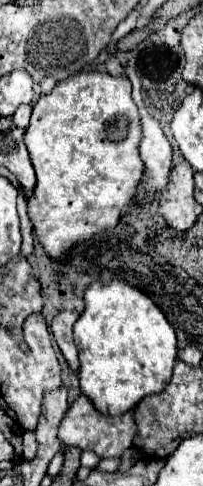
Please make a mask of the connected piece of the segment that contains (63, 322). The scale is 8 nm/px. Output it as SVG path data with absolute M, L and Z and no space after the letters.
M66 309L66 311L60 311L54 319L52 319L52 333L54 333L54 339L58 343L58 347L62 349L68 365L72 369L78 369L78 351L76 351L76 345L74 345L74 337L72 337L72 327L78 319L78 311L74 309Z

